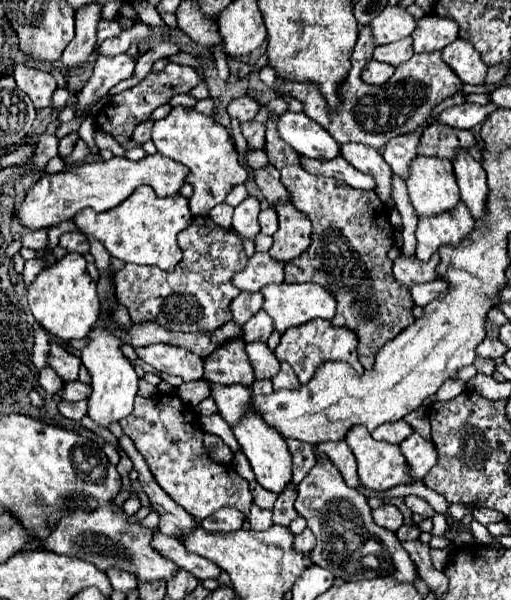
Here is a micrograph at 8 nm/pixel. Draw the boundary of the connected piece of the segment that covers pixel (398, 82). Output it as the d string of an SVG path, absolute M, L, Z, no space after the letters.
M370 26L360 28L360 36L354 47L352 54L352 70L348 74L348 78L344 80L344 84L340 86L340 98L342 98L342 108L336 112L332 112L322 94L316 90L316 86L308 86L308 84L292 84L292 82L282 82L280 84L280 92L292 94L294 98L298 98L304 104L304 114L310 116L312 120L316 120L322 128L326 128L336 142L346 144L346 142L356 142L356 144L366 144L372 146L376 150L382 150L392 138L416 132L418 128L422 128L428 118L432 116L432 110L448 96L456 94L462 88L460 78L456 76L456 72L452 72L448 68L448 64L444 64L442 54L440 52L424 52L424 54L416 54L412 56L408 62L400 64L392 76L392 80L388 80L382 86L368 86L360 80L361 72L364 66L373 58L373 51L376 47L372 40L372 32Z

